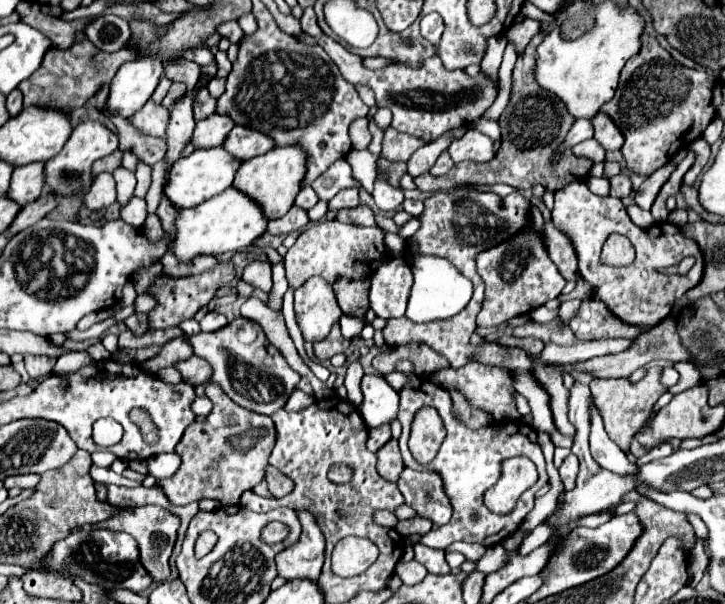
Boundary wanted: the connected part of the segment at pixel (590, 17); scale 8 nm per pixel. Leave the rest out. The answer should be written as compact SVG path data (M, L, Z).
M576 1L558 17L550 35L538 45L534 77L542 89L564 101L574 119L592 119L614 97L624 63L640 51L642 29L644 19L630 7L622 11L612 1L598 7L592 1Z

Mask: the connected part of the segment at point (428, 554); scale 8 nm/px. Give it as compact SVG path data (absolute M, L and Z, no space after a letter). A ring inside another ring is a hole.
M416 543L414 545L414 559L418 563L422 563L428 569L428 573L446 575L446 573L451 572L446 559L444 559L444 551L442 549L432 549L432 547L426 547L422 543Z

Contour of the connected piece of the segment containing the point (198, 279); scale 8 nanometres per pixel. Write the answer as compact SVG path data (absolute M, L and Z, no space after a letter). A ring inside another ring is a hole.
M230 261L226 263L218 263L218 269L212 269L208 273L200 273L200 275L192 275L192 277L184 277L184 279L166 279L160 277L152 287L150 293L158 299L158 305L154 311L150 311L148 319L148 327L150 331L158 331L158 329L166 329L166 327L174 327L180 321L192 319L196 315L196 311L204 305L208 305L208 301L214 297L216 289L228 281L232 281L232 277L236 275L234 265Z

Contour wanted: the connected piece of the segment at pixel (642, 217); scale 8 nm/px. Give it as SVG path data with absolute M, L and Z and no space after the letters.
M628 205L626 207L626 211L628 211L628 215L630 215L630 219L636 223L636 225L640 225L640 227L650 227L654 221L652 221L652 215L650 215L650 211L644 211L644 209L638 209L638 205Z

